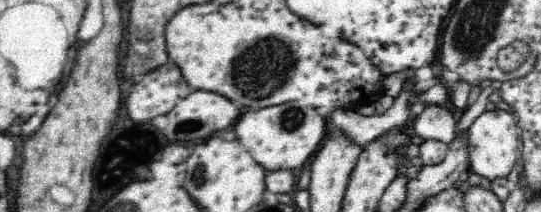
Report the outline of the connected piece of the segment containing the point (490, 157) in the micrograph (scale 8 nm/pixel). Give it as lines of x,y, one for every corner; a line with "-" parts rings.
496,108
483,112
470,125
471,132
471,165
476,173
494,180
507,177
519,157
519,145
522,141
522,129
518,126
518,116
511,111

